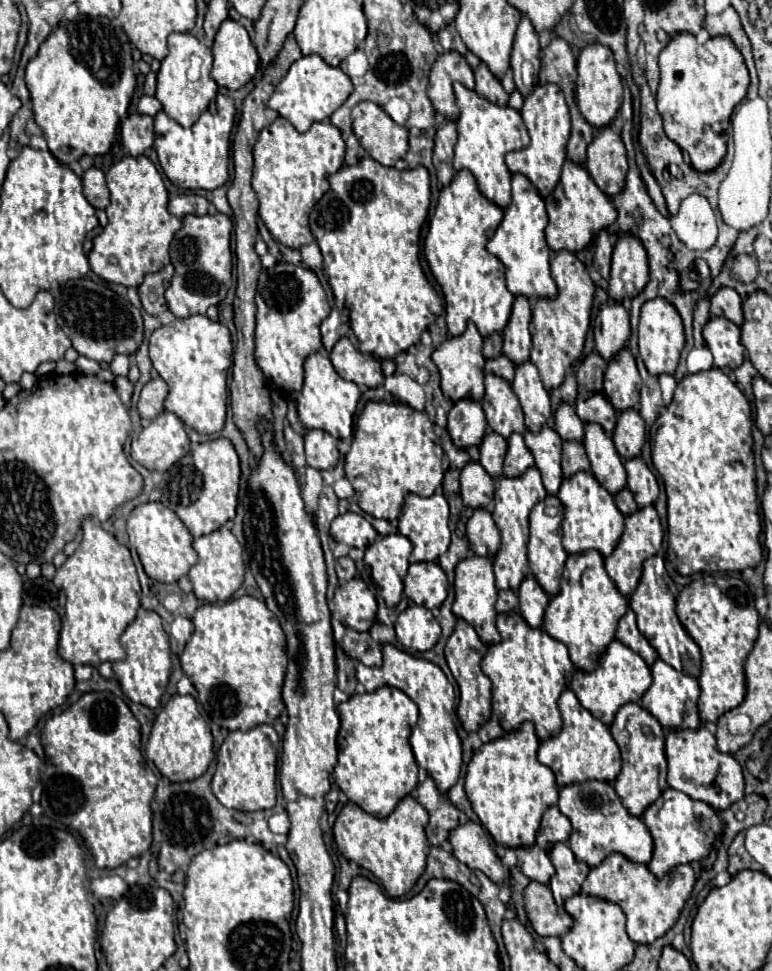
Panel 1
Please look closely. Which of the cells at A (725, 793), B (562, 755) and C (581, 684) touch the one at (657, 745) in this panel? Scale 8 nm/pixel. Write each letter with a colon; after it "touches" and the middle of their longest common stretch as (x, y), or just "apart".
A: touches (666, 760)
B: touches (619, 751)
C: touches (620, 708)

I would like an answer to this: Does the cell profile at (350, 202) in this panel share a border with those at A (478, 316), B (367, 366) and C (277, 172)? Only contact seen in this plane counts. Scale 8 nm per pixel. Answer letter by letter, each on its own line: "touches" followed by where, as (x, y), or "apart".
A: touches (444, 303)
B: touches (365, 352)
C: touches (318, 201)

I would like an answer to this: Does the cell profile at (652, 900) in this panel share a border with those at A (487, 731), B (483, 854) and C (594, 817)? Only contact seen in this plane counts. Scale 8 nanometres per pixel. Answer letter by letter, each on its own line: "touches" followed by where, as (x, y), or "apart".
A: apart
B: apart
C: touches (622, 856)

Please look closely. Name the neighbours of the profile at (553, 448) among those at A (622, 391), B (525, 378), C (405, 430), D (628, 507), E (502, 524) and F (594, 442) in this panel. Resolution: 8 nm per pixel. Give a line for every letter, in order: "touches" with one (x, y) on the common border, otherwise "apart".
A: apart
B: touches (533, 432)
C: apart
D: apart
E: touches (541, 479)
F: apart

